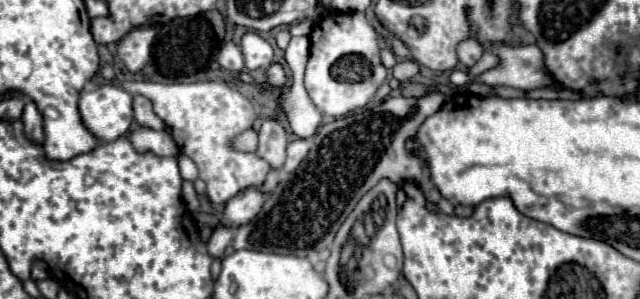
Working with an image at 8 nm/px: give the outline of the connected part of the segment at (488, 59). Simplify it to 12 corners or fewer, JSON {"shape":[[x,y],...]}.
{"shape":[[489,53],[481,55],[481,59],[467,69],[467,73],[475,77],[495,67],[499,59]]}

